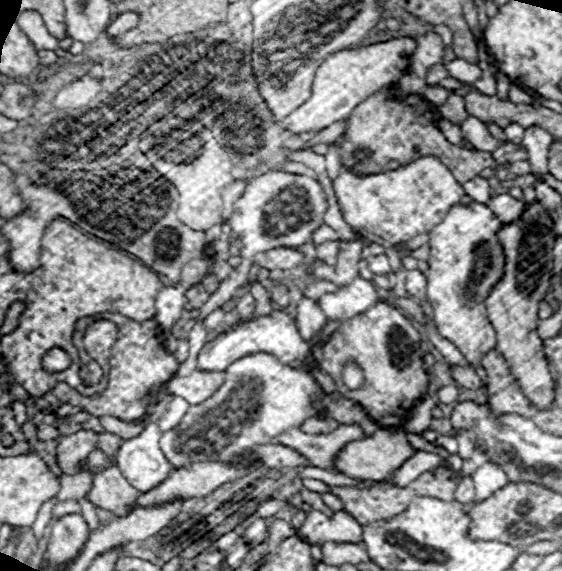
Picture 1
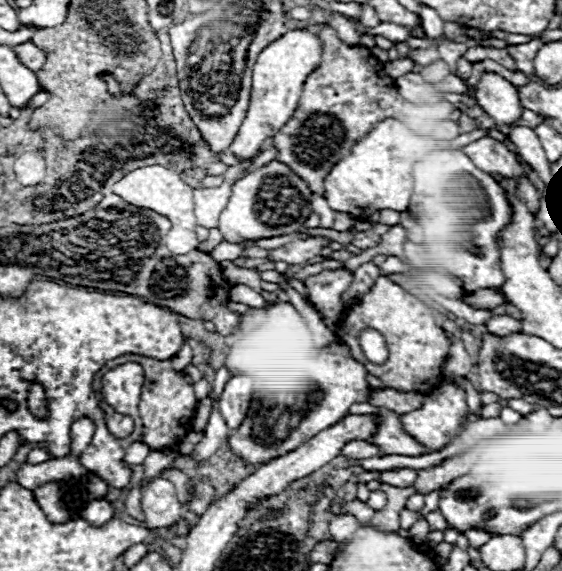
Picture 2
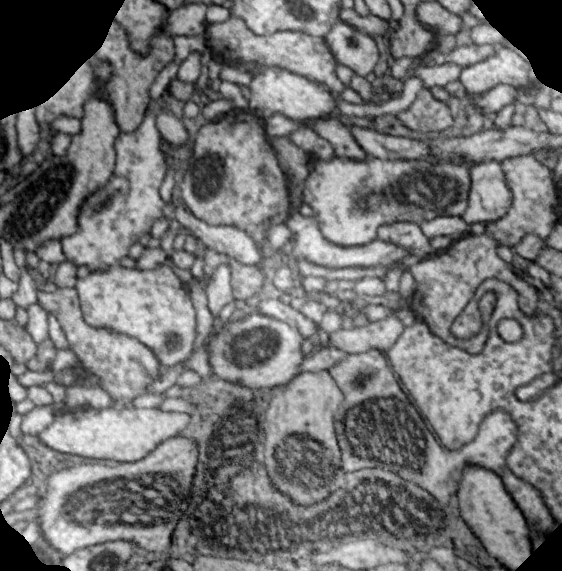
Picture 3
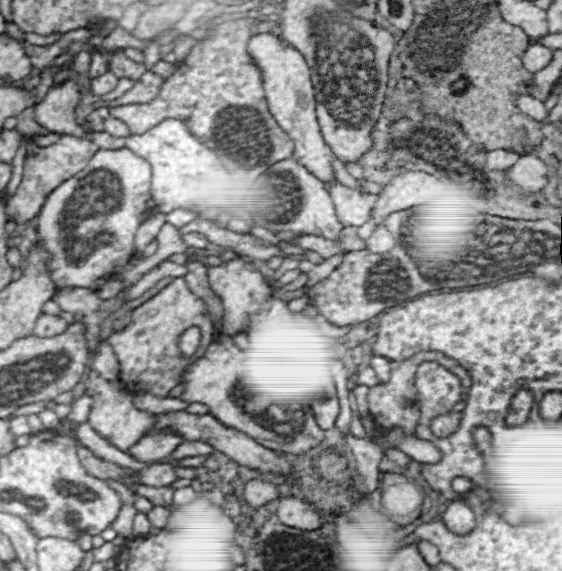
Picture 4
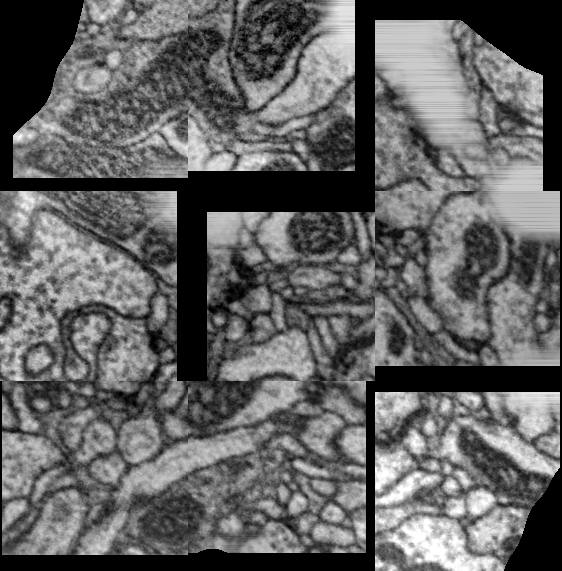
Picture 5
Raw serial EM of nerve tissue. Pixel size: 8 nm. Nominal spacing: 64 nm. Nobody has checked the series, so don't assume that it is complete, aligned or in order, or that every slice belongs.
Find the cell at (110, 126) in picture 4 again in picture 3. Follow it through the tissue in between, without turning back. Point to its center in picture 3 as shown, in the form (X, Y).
(65, 275)

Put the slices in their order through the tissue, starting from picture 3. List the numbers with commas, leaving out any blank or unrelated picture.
3, 1, 5, 2, 4

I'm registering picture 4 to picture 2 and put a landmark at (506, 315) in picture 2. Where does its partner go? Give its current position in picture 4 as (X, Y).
(55, 315)

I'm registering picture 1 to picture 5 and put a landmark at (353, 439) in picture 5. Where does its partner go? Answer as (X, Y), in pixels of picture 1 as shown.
(367, 455)

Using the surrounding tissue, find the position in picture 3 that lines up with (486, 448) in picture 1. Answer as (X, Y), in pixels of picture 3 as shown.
(178, 45)

